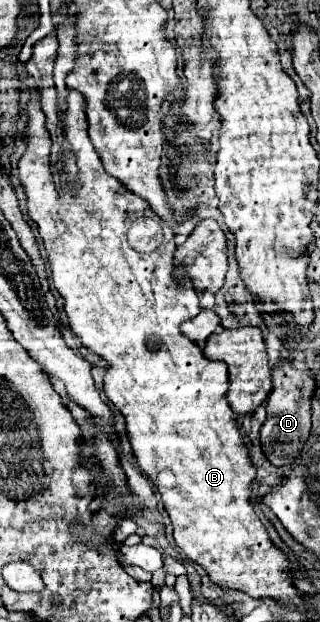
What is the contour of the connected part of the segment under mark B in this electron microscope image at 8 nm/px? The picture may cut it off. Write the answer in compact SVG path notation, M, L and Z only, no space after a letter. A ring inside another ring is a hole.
M68 88L66 110L60 112L62 130L58 132L58 140L64 140L70 150L58 154L56 174L60 176L60 186L56 186L50 162L52 134L46 128L40 94L30 90L30 100L26 104L28 128L22 136L24 154L18 160L18 178L26 192L28 216L36 222L38 234L44 242L52 270L52 282L64 300L68 324L90 352L108 362L104 372L104 394L124 414L136 462L146 478L162 494L164 508L174 526L176 546L192 562L200 564L210 580L222 588L244 590L252 598L274 598L284 604L304 606L300 592L288 578L290 564L286 562L286 556L272 544L266 528L250 506L250 482L256 476L256 468L248 458L244 440L226 402L226 364L210 362L202 348L180 332L180 324L194 318L200 312L200 304L194 286L186 278L176 280L174 276L178 266L174 264L176 244L172 242L172 234L168 234L166 242L150 254L140 254L128 244L126 232L130 224L138 216L154 218L156 214L142 198L128 192L120 180L104 170L88 138L88 120L84 108L84 96ZM66 156L76 158L78 178L74 188L70 182L66 182Z

